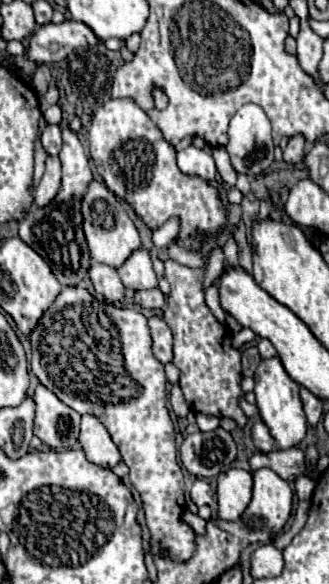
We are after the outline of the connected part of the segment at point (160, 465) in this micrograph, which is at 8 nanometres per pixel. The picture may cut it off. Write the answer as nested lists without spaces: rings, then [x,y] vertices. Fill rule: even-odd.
[[[64,288],[60,292],[60,296],[56,298],[56,302],[46,310],[46,314],[40,318],[38,322],[38,328],[34,330],[34,334],[30,334],[30,344],[32,344],[32,370],[34,374],[38,376],[38,380],[48,388],[52,390],[64,404],[68,404],[70,408],[74,408],[76,412],[80,414],[92,414],[96,416],[108,430],[112,442],[116,444],[116,448],[120,450],[122,458],[124,458],[124,464],[130,468],[130,482],[132,486],[138,490],[140,494],[140,500],[142,500],[142,506],[144,506],[144,512],[146,512],[146,524],[152,532],[152,542],[168,552],[174,560],[186,560],[190,558],[190,554],[194,552],[194,530],[180,522],[180,514],[184,512],[184,478],[182,478],[182,470],[176,462],[176,446],[174,446],[174,426],[172,426],[172,420],[168,416],[168,408],[166,408],[166,402],[168,402],[168,396],[166,396],[166,374],[164,374],[164,364],[160,360],[156,360],[156,356],[152,354],[152,338],[150,338],[150,328],[148,328],[148,320],[136,312],[136,310],[128,310],[128,308],[116,308],[114,304],[106,304],[106,302],[98,302],[88,290],[84,288]]]

